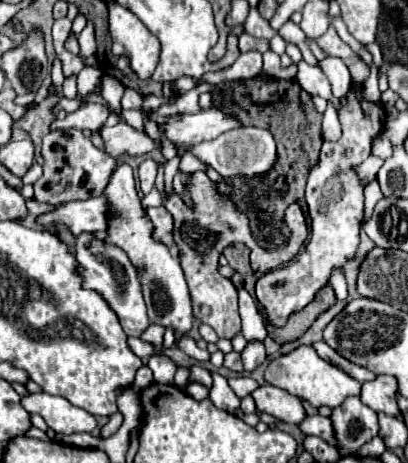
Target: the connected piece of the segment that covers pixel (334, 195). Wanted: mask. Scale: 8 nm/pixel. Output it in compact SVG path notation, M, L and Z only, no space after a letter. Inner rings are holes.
M330 27L324 37L318 39L318 45L334 57L340 57L352 71L352 89L342 99L344 109L340 113L342 123L342 139L336 143L324 141L320 151L320 161L314 169L310 169L308 185L306 185L306 205L310 215L310 239L304 245L302 253L288 265L272 269L264 273L256 283L256 299L266 311L268 323L274 327L284 327L288 315L302 311L308 303L314 301L318 291L328 285L334 269L340 269L356 255L360 243L362 229L362 213L364 213L364 195L358 189L358 177L354 177L352 165L364 161L370 155L372 139L384 129L384 111L378 103L366 101L362 95L362 83L368 77L368 67L362 59L354 55L354 51L338 37L334 27ZM274 281L290 281L286 289L274 289Z

